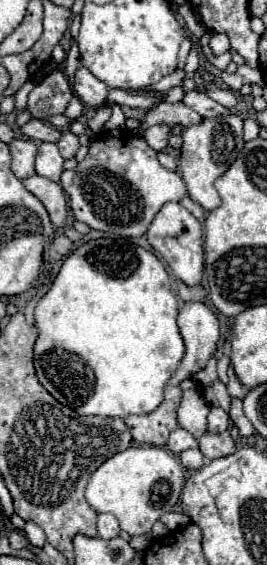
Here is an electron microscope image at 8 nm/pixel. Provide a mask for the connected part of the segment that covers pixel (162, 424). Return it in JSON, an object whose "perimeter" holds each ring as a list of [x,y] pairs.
{"perimeter":[[[167,386],[165,388],[165,400],[163,404],[145,416],[129,416],[125,418],[127,428],[131,430],[131,436],[139,444],[153,444],[153,446],[165,446],[169,440],[169,434],[179,428],[177,422],[177,408],[181,404],[181,388],[179,386]]]}

